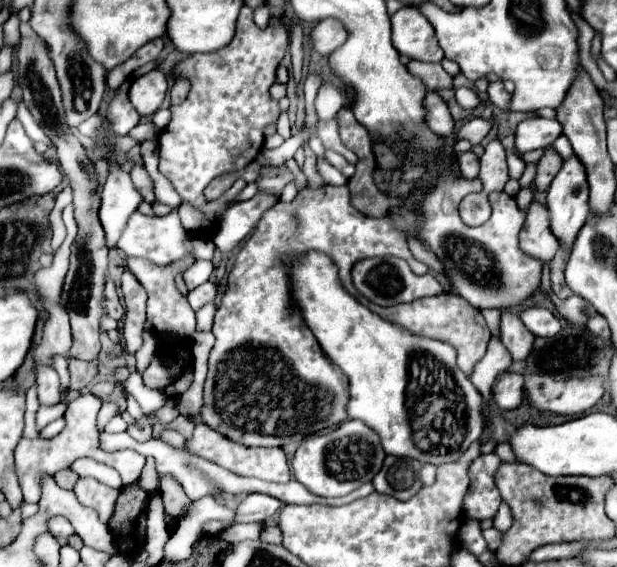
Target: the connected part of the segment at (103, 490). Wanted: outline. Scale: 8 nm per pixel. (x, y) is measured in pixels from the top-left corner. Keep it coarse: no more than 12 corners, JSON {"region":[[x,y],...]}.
{"region":[[92,477],[74,485],[80,505],[96,509],[108,523],[114,511],[116,489]]}

